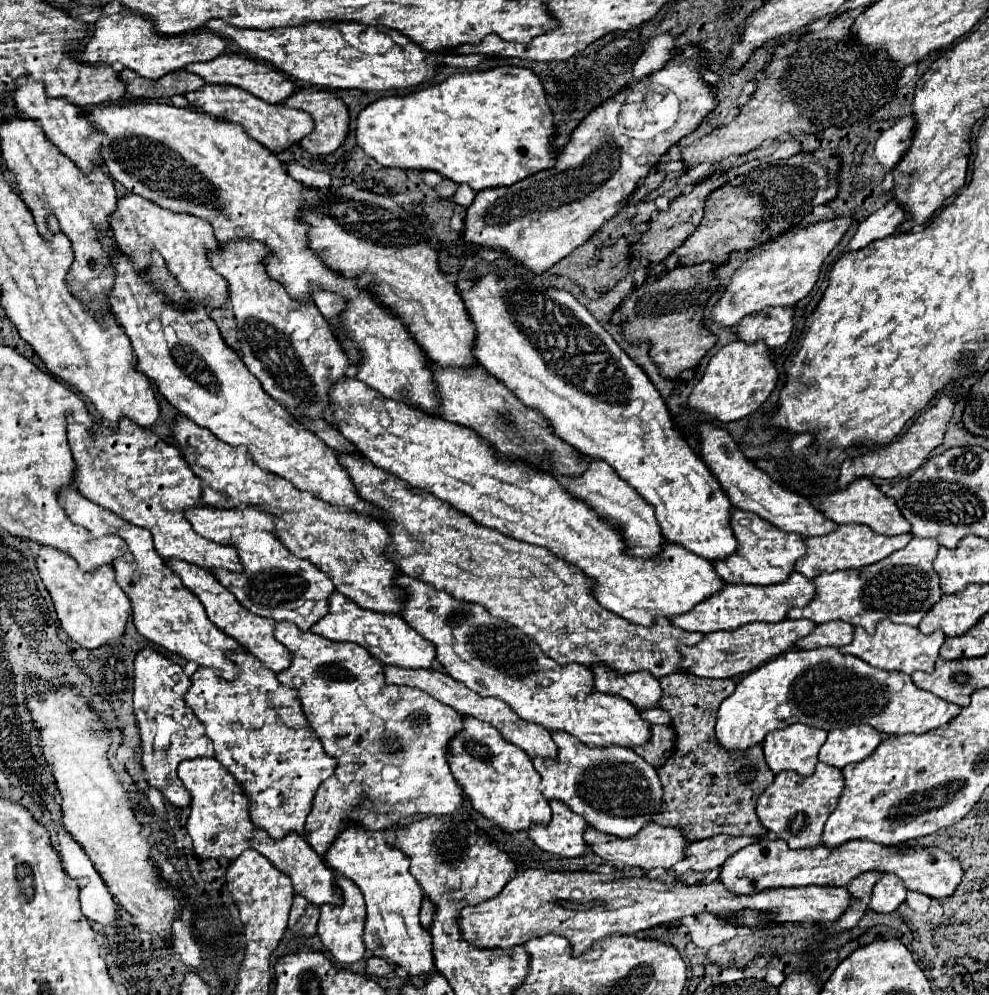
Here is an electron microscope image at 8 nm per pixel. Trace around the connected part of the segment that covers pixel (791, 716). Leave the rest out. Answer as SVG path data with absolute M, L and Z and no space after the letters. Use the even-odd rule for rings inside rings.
M820 647L812 651L790 649L786 655L780 655L762 665L756 673L750 673L736 685L734 693L722 701L716 721L716 739L722 749L728 751L748 751L752 745L760 745L770 731L788 727L792 723L804 723L818 729L842 729L850 725L872 725L880 733L888 735L906 735L906 733L926 733L936 727L942 727L960 715L960 707L948 703L928 691L918 689L912 679L900 673L902 683L896 679L894 671L882 671L858 657L842 655L836 647Z

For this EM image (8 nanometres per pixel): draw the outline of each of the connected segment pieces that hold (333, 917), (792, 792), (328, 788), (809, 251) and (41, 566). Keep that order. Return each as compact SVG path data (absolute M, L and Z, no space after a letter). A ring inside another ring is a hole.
M336 873L336 885L344 893L344 905L334 907L334 905L324 905L320 907L320 921L318 921L318 937L326 953L340 965L340 967L350 967L352 963L360 961L364 957L364 943L362 943L362 931L364 931L364 917L366 917L366 907L364 907L364 897L360 889L340 873Z
M824 763L816 765L812 777L800 777L794 771L782 771L776 775L774 783L760 795L756 813L762 825L768 831L776 833L776 837L786 841L792 849L814 849L822 843L824 823L828 821L828 815L836 809L842 789L842 771Z
M286 621L278 623L274 633L292 653L292 665L276 677L282 685L296 689L310 727L322 741L324 751L338 761L332 777L320 785L306 819L308 843L318 855L330 847L330 841L340 833L340 827L346 821L360 823L366 829L386 829L394 817L408 817L414 813L454 813L462 805L464 791L452 777L448 765L448 743L462 731L464 717L460 713L420 689L388 685L384 681L384 665L356 643L334 643L312 631L300 631L294 623ZM360 797L368 797L374 807L356 811Z
M836 217L830 221L814 223L806 229L787 230L779 239L764 247L760 255L750 257L734 271L730 283L722 297L712 307L712 321L722 327L734 327L744 315L762 311L766 307L792 307L802 297L810 293L818 281L820 267L828 253L838 245L846 229L850 227L852 217Z
M40 547L36 565L46 589L50 591L60 625L76 645L84 649L98 649L124 637L126 621L130 617L130 599L116 583L114 569L110 565L84 573L80 571L78 563L68 557L68 553L60 553L52 547Z

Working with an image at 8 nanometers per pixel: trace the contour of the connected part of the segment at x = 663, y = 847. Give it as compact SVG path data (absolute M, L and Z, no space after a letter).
M650 823L644 829L640 829L638 835L634 835L632 839L620 839L616 835L610 833L602 833L596 831L592 827L586 829L584 833L586 843L592 847L592 851L596 855L600 855L604 861L612 863L614 867L626 867L626 865L636 865L644 871L650 871L654 867L664 867L664 869L672 869L678 861L684 859L684 849L690 845L688 839L684 839L684 835L680 833L680 829L672 829L672 827L660 827L658 823Z

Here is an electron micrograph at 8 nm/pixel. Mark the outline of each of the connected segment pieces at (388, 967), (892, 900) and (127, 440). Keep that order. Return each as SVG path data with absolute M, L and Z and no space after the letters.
M370 957L370 959L366 961L366 975L368 975L368 977L382 977L382 975L390 973L392 969L394 969L392 963L388 963L388 961L384 961L384 959L378 959L378 957Z
M884 875L872 891L872 901L870 901L870 909L876 913L890 913L894 911L902 901L906 899L906 887L902 887L902 883L898 883L896 875Z
M68 417L68 443L78 469L78 491L128 523L146 527L152 533L156 553L164 561L182 559L204 569L242 569L234 545L220 545L200 537L184 517L188 509L206 505L202 503L200 479L192 473L180 449L164 443L158 435L134 425L130 419L120 421L116 431L104 425L88 431Z

